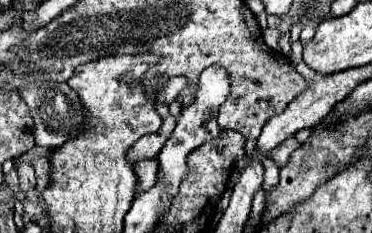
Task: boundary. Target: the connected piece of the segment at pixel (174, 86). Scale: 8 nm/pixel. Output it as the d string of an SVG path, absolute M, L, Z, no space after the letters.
M174 76L174 78L170 78L170 82L168 82L168 86L166 86L166 90L162 92L160 98L162 98L166 104L170 104L186 86L188 86L188 78L186 78L186 76Z

